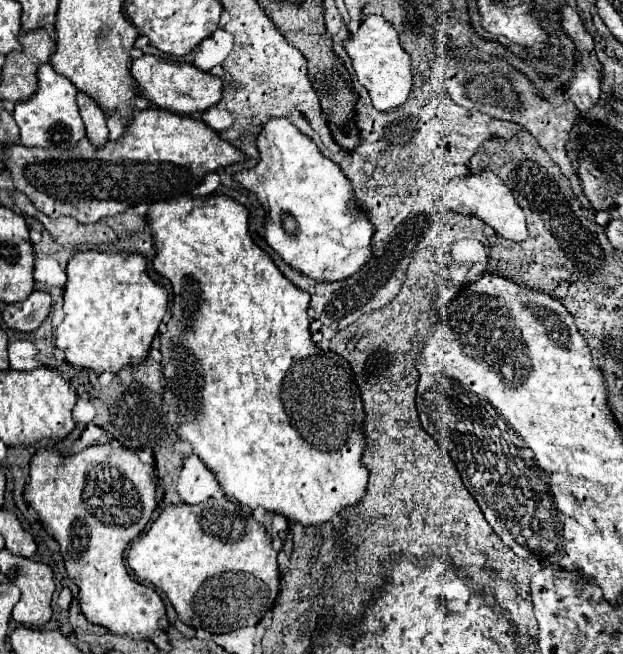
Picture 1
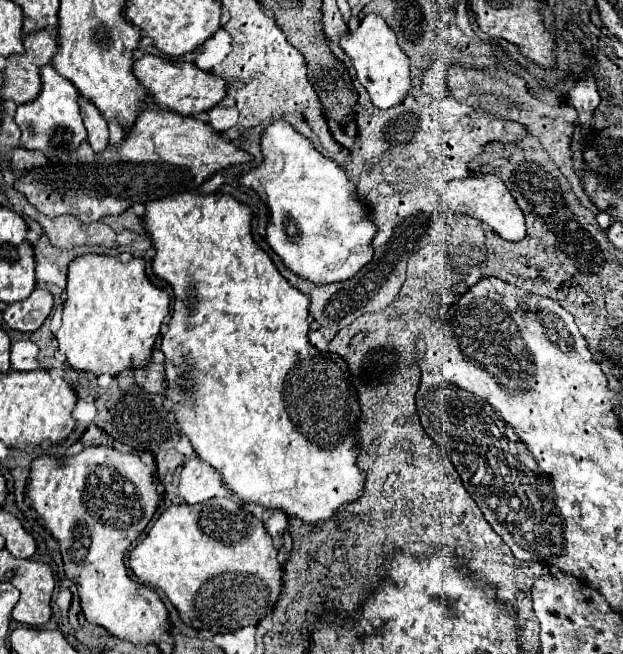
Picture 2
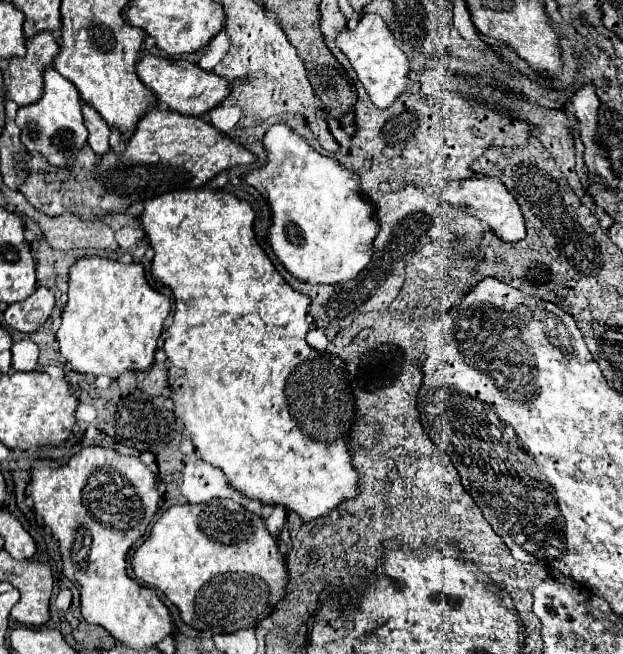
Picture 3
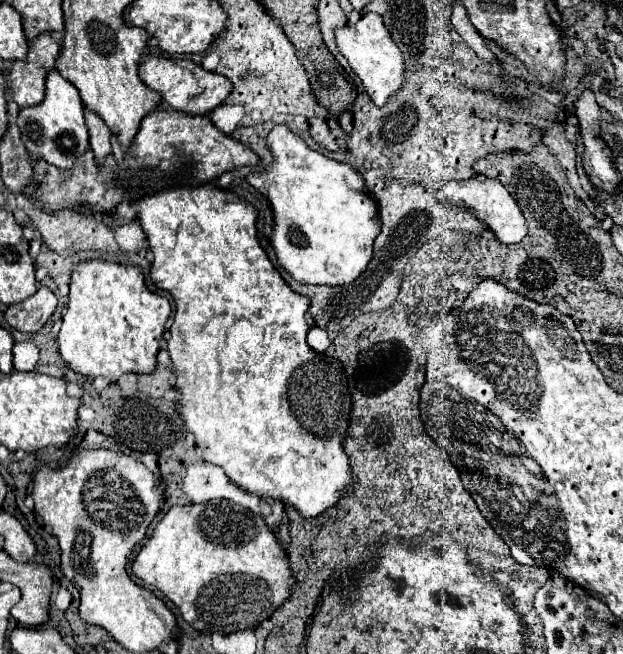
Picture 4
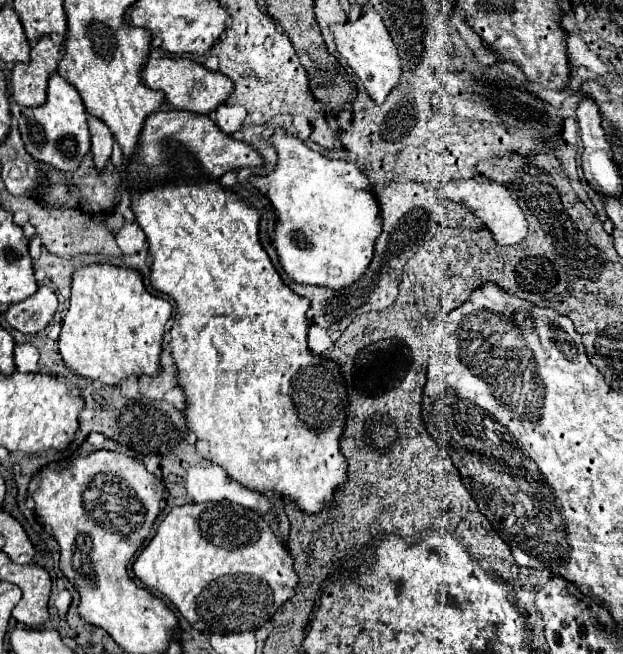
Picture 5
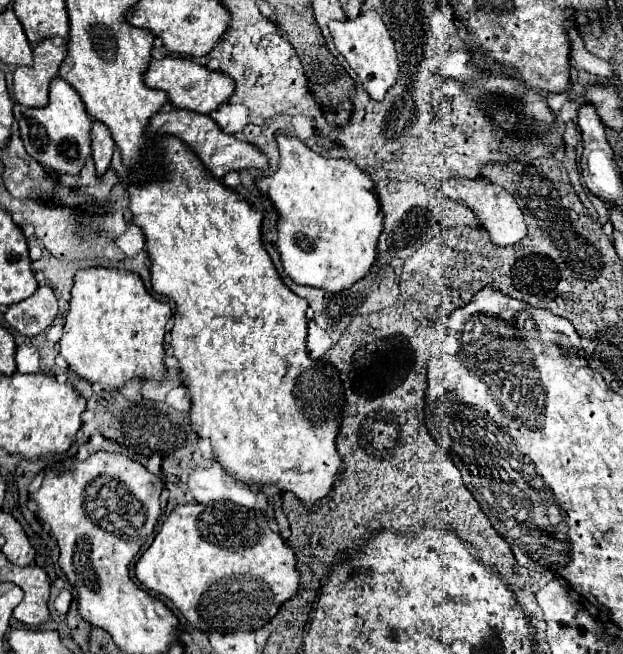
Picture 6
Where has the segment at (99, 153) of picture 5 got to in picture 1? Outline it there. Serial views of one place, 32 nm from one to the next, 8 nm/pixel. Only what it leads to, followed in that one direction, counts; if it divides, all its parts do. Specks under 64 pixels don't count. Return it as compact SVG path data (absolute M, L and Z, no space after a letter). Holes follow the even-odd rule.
M78 92L76 100L78 100L78 108L80 108L80 114L82 114L82 120L86 124L88 140L92 140L92 144L96 148L104 146L104 142L108 140L108 128L106 128L106 120L104 120L102 108L98 106L98 102L92 96L88 96L84 92Z

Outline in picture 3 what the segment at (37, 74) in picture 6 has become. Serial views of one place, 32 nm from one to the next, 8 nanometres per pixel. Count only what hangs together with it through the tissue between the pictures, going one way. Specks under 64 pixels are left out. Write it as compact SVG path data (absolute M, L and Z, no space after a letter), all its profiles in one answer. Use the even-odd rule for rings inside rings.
M40 32L26 40L26 56L8 60L8 82L4 96L18 106L36 102L42 96L42 72L58 54L58 42L50 32Z

